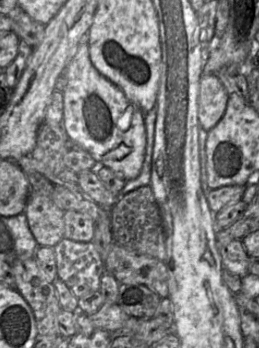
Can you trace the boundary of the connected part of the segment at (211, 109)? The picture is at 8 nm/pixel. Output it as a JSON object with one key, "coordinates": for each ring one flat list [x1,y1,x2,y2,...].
{"coordinates":[[204,74,200,80,198,95,198,121,209,132,222,118,229,93,216,74]]}

